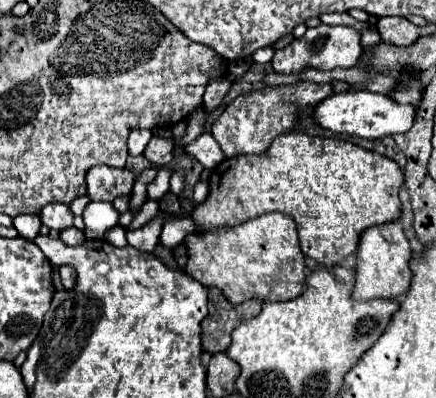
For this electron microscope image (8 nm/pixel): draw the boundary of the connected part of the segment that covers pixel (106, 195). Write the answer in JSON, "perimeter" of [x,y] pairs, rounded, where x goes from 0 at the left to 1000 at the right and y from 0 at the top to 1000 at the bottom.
{"perimeter":[[[218,415],[200,435],[200,490],[209,505],[259,505],[268,490],[303,480],[310,440],[296,427],[250,415]]]}

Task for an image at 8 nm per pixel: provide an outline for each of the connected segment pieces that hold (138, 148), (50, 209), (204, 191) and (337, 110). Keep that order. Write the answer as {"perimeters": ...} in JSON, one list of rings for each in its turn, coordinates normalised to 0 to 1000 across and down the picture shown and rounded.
{"perimeters":[[[[310,324],[310,329],[300,329],[296,334],[296,389],[323,389],[328,384],[328,374],[333,374],[333,364],[342,359],[342,349],[346,349],[346,329],[342,324]]],[[[117,510],[117,515],[99,520],[99,530],[94,530],[94,555],[99,555],[99,565],[108,565],[112,575],[149,580],[149,575],[167,570],[167,535],[163,535],[158,515]]],[[[452,455],[447,470],[443,470],[443,510],[447,515],[466,510],[475,500],[475,490],[479,490],[479,465],[466,460],[466,455]]],[[[796,229],[773,234],[759,249],[745,249],[722,274],[722,299],[736,309],[736,319],[759,324],[764,334],[787,339],[819,339],[837,349],[874,349],[883,339],[911,339],[929,334],[952,309],[952,269],[947,264],[920,264],[892,239],[869,239],[851,229]]]]}

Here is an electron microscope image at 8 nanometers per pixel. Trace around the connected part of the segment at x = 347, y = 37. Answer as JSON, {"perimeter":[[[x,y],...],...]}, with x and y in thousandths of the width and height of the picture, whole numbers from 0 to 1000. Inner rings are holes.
{"perimeter":[[[732,63],[718,73],[704,73],[704,83],[690,98],[677,98],[663,118],[631,128],[622,168],[635,183],[690,183],[700,168],[722,168],[736,178],[759,178],[773,168],[800,173],[819,158],[828,138],[828,108],[823,108],[823,78],[814,68],[759,68],[759,63]]]}

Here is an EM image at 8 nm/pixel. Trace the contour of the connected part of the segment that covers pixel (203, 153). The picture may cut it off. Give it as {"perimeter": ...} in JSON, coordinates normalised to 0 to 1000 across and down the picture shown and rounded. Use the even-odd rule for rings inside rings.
{"perimeter":[[[461,334],[443,359],[433,359],[429,384],[443,389],[475,425],[498,420],[516,399],[511,379],[502,374],[502,364],[484,334]]]}

